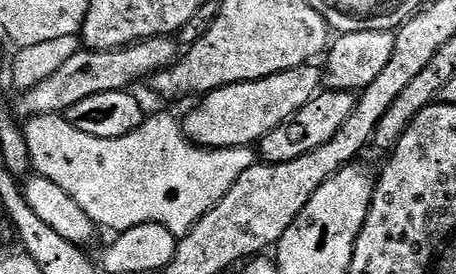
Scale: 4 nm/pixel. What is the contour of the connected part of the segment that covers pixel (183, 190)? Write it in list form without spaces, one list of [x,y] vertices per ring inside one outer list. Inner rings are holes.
[[[168,113],[145,116],[138,131],[130,131],[130,135],[122,135],[118,139],[86,135],[86,131],[70,127],[63,115],[29,117],[23,130],[32,169],[39,176],[50,179],[50,183],[58,183],[58,187],[62,187],[62,191],[66,191],[66,195],[70,195],[70,199],[74,199],[74,203],[78,203],[78,207],[82,207],[82,211],[86,211],[101,230],[123,231],[153,221],[174,234],[188,233],[223,199],[226,191],[234,187],[236,180],[258,161],[257,150],[252,147],[205,149],[203,145],[196,145],[184,136],[181,122],[175,121]]]

